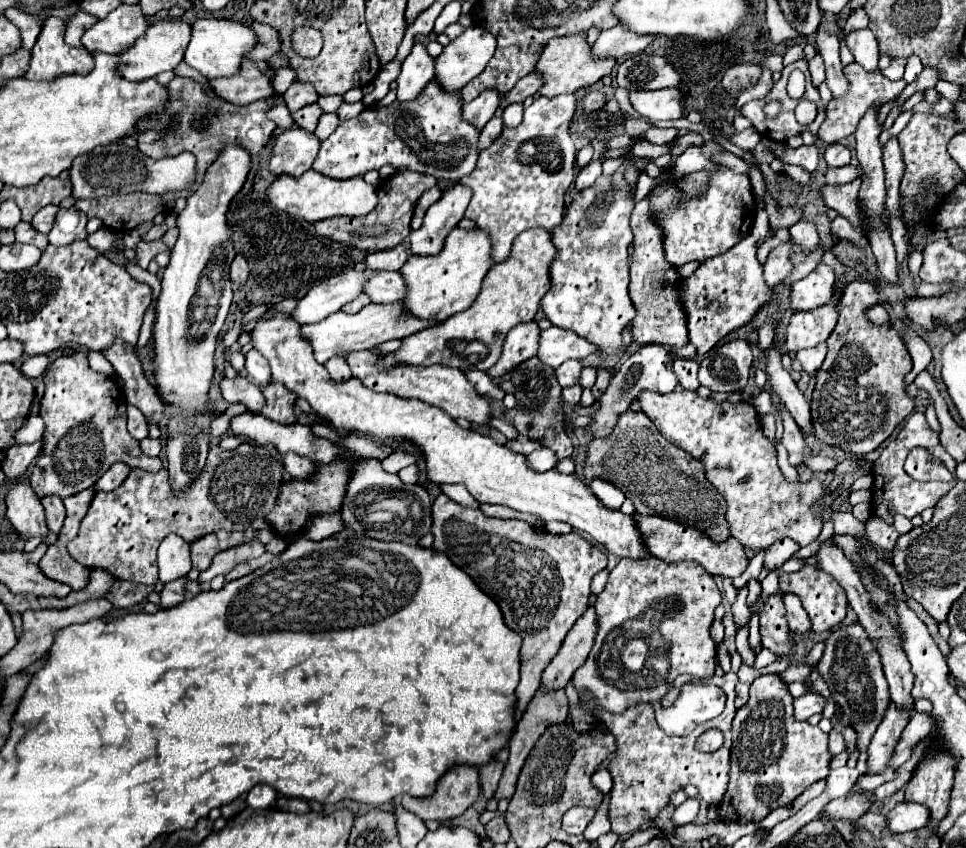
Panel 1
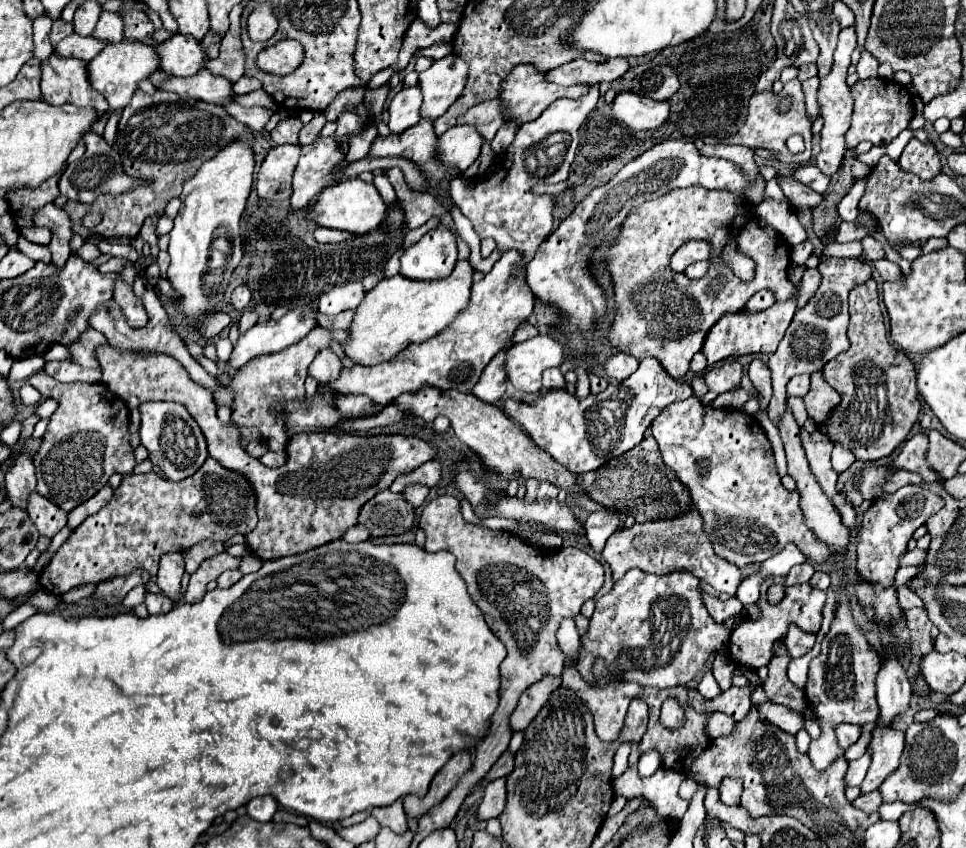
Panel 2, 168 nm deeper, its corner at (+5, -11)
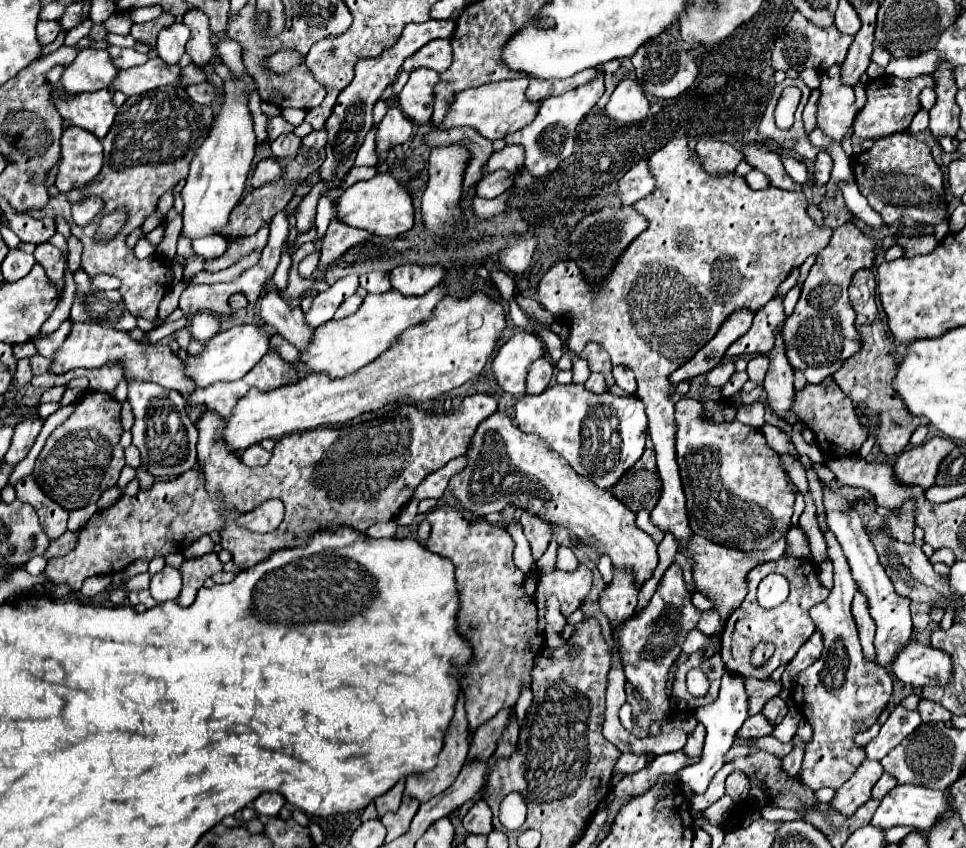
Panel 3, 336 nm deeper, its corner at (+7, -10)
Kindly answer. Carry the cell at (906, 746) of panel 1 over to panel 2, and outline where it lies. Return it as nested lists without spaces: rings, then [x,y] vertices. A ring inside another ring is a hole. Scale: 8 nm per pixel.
[[[877,727],[873,731],[873,739],[869,743],[869,749],[873,753],[873,761],[871,761],[871,767],[869,767],[863,783],[859,785],[861,795],[877,789],[885,781],[885,777],[893,769],[897,769],[899,757],[903,753],[901,745],[905,745],[903,731],[897,731],[893,727]]]

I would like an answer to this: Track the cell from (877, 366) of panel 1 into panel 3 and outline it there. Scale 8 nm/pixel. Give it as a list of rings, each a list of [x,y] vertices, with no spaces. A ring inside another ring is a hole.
[[[859,270],[853,276],[851,286],[849,286],[849,298],[857,314],[855,328],[861,336],[861,350],[857,352],[857,356],[851,356],[849,360],[845,360],[843,366],[833,374],[833,378],[839,384],[839,388],[847,392],[847,396],[853,400],[861,424],[867,426],[869,436],[877,440],[879,450],[887,456],[897,456],[909,444],[913,430],[919,424],[929,424],[929,420],[923,420],[923,416],[911,416],[911,412],[907,412],[903,404],[903,398],[893,388],[895,370],[899,368],[895,360],[897,350],[895,350],[895,344],[887,338],[885,326],[881,324],[881,318],[877,312],[875,276],[871,270]],[[875,420],[879,420],[877,426],[875,426]]]

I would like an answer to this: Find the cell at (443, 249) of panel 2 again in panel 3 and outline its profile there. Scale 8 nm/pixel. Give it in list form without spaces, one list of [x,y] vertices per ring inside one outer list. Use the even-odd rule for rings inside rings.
[[[403,264],[391,270],[391,286],[403,294],[425,294],[433,286],[437,286],[443,280],[443,276],[445,268],[441,264]]]

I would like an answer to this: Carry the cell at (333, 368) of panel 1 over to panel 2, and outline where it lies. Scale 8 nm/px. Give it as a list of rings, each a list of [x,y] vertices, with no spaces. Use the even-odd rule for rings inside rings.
[[[321,349],[309,365],[309,375],[319,383],[331,381],[333,377],[337,377],[337,373],[341,373],[341,359],[331,349]]]

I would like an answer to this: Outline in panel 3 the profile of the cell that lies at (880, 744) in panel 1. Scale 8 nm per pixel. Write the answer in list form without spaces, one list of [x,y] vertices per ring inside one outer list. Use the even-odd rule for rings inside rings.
[[[823,486],[823,508],[825,508],[825,516],[827,516],[827,526],[829,530],[837,536],[847,562],[851,566],[853,572],[853,580],[857,582],[857,586],[861,588],[861,592],[867,596],[869,600],[869,612],[871,618],[877,624],[877,634],[875,634],[875,650],[877,650],[877,658],[875,664],[879,666],[889,666],[893,656],[909,642],[911,638],[911,612],[909,612],[909,604],[911,600],[899,596],[889,580],[889,576],[883,572],[883,566],[879,562],[879,556],[875,552],[875,546],[871,542],[871,538],[867,536],[865,528],[863,528],[863,520],[859,516],[859,512],[835,490]]]

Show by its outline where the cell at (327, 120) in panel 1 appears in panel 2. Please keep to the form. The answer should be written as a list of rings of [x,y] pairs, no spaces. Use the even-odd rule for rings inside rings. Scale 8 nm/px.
[[[319,113],[315,115],[307,125],[303,125],[303,129],[299,131],[299,143],[301,145],[311,145],[313,139],[319,137],[319,129],[325,125],[325,117]]]

